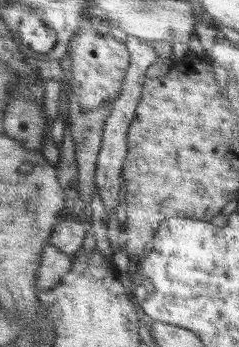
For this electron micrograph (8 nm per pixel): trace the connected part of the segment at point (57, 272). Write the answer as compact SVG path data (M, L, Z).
M45 245L37 266L36 288L39 291L51 290L61 282L61 277L69 272L71 265L71 255L61 252L57 247Z

